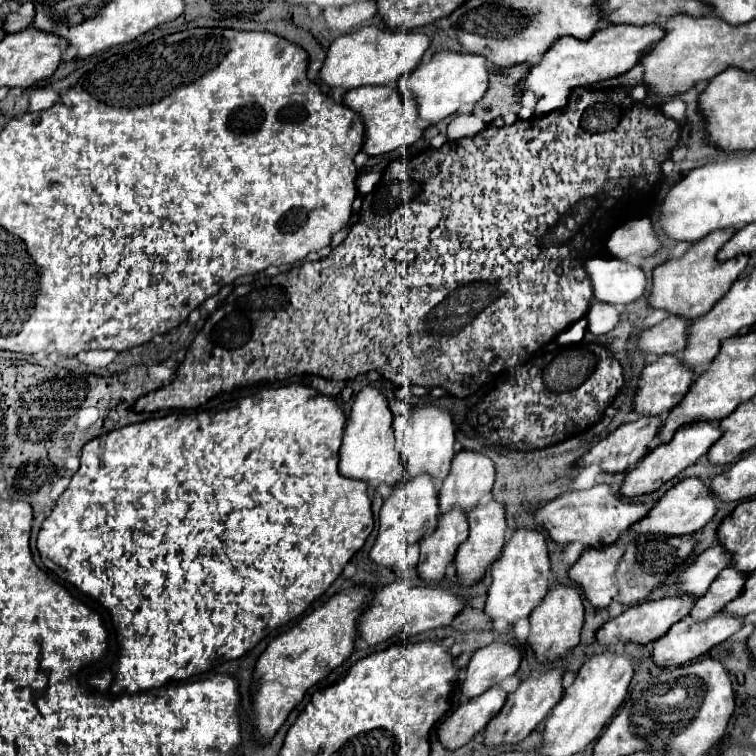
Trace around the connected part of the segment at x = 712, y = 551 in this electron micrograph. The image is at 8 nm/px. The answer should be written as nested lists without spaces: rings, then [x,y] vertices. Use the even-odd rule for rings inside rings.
[[[717,543],[703,551],[679,577],[679,595],[689,595],[689,597],[701,597],[707,587],[713,583],[719,571],[729,567],[731,555]]]

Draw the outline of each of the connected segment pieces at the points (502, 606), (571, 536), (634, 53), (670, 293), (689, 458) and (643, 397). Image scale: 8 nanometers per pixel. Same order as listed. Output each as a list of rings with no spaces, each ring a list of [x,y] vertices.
[[[533,529],[515,531],[491,569],[491,587],[485,603],[487,617],[491,621],[505,619],[507,625],[515,625],[519,619],[527,619],[549,589],[549,557],[545,535]]]
[[[595,485],[587,491],[573,491],[565,493],[547,505],[539,507],[535,511],[535,521],[539,527],[545,527],[551,541],[557,545],[567,543],[581,543],[583,547],[595,547],[611,545],[623,531],[627,531],[637,519],[643,519],[647,509],[639,503],[621,501],[615,493],[611,493],[609,485]]]
[[[609,25],[605,29],[595,31],[589,39],[573,39],[573,37],[559,37],[553,41],[549,51],[529,67],[529,71],[521,77],[519,89],[523,93],[531,91],[537,97],[535,113],[547,115],[555,109],[563,109],[567,105],[567,97],[575,87],[587,87],[611,77],[617,77],[631,67],[637,65],[637,59],[645,55],[655,41],[663,37],[663,29],[659,25]]]
[[[719,229],[707,235],[705,239],[693,243],[681,259],[665,261],[653,269],[653,287],[647,297],[647,303],[655,309],[663,309],[671,315],[693,321],[707,311],[729,291],[729,287],[737,281],[737,277],[745,271],[749,263],[749,255],[737,255],[725,263],[717,263],[715,253],[733,237],[735,229]]]
[[[709,421],[681,427],[681,429],[673,435],[673,439],[671,439],[669,443],[659,445],[659,447],[655,447],[653,451],[649,451],[649,453],[641,459],[641,463],[625,475],[619,493],[621,493],[623,497],[639,497],[639,495],[657,491],[663,483],[667,483],[669,479],[677,477],[685,467],[693,465],[701,455],[705,455],[705,453],[709,451],[709,447],[713,445],[713,441],[719,439],[719,435],[721,435],[721,431],[717,429],[717,423],[709,423]]]
[[[661,355],[655,363],[645,365],[645,369],[641,371],[639,381],[637,381],[635,399],[633,399],[633,411],[641,415],[651,415],[651,417],[669,413],[675,405],[679,405],[679,401],[685,397],[693,381],[695,381],[695,373],[687,369],[675,355]]]

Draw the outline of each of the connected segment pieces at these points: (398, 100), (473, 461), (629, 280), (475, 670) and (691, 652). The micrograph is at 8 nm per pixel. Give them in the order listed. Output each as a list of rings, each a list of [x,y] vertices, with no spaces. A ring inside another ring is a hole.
[[[383,85],[383,87],[357,87],[355,91],[347,91],[343,97],[343,105],[353,109],[355,113],[363,115],[363,125],[367,129],[361,151],[367,155],[383,155],[395,151],[403,145],[415,143],[421,137],[421,129],[415,127],[417,121],[417,105],[407,101],[407,97],[399,91],[397,85]]]
[[[459,451],[453,459],[449,477],[439,489],[439,513],[453,507],[471,511],[491,491],[495,481],[493,461],[481,453]]]
[[[589,259],[585,271],[593,285],[597,301],[611,305],[627,305],[645,293],[645,273],[621,259]]]
[[[491,643],[479,651],[473,653],[467,669],[465,669],[465,681],[463,681],[463,695],[465,697],[477,697],[483,691],[495,687],[505,677],[513,675],[519,669],[521,653],[513,645],[505,643]]]
[[[717,613],[703,623],[691,623],[691,619],[683,619],[679,623],[675,623],[661,639],[657,639],[653,643],[653,651],[651,651],[653,663],[659,667],[671,667],[671,665],[679,667],[679,665],[689,663],[689,661],[697,659],[699,655],[707,653],[711,647],[723,643],[727,637],[731,637],[739,629],[741,629],[741,619],[725,615],[725,613]]]

